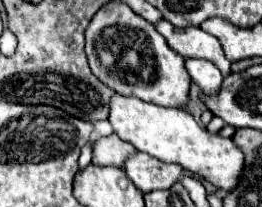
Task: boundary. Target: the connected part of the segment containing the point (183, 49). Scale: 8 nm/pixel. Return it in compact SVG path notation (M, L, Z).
M160 21L156 25L158 33L168 41L168 45L184 55L184 57L202 57L202 59L208 59L212 61L220 71L222 75L228 75L230 73L230 61L226 59L220 43L216 37L208 35L206 31L202 31L200 27L186 27L186 29L176 29L172 27L168 21Z

